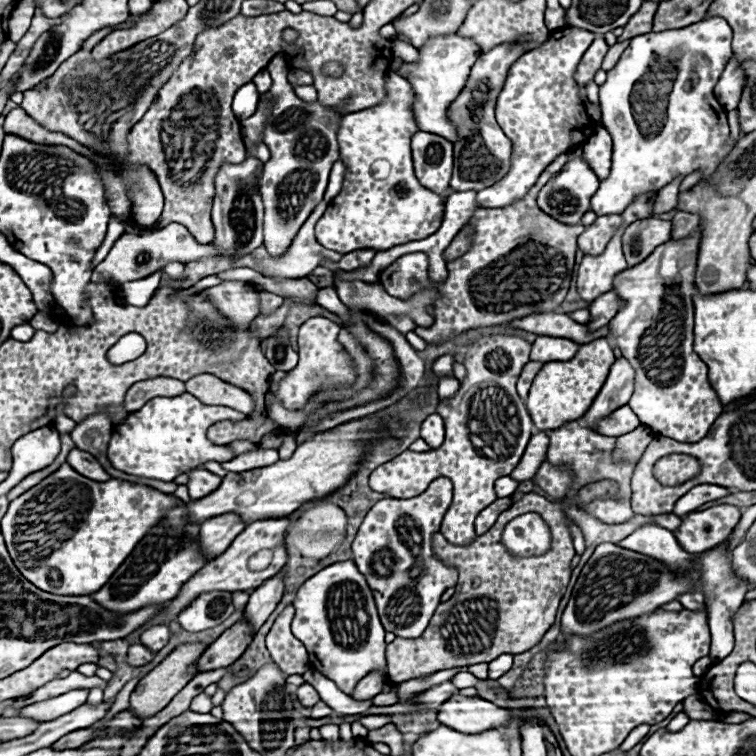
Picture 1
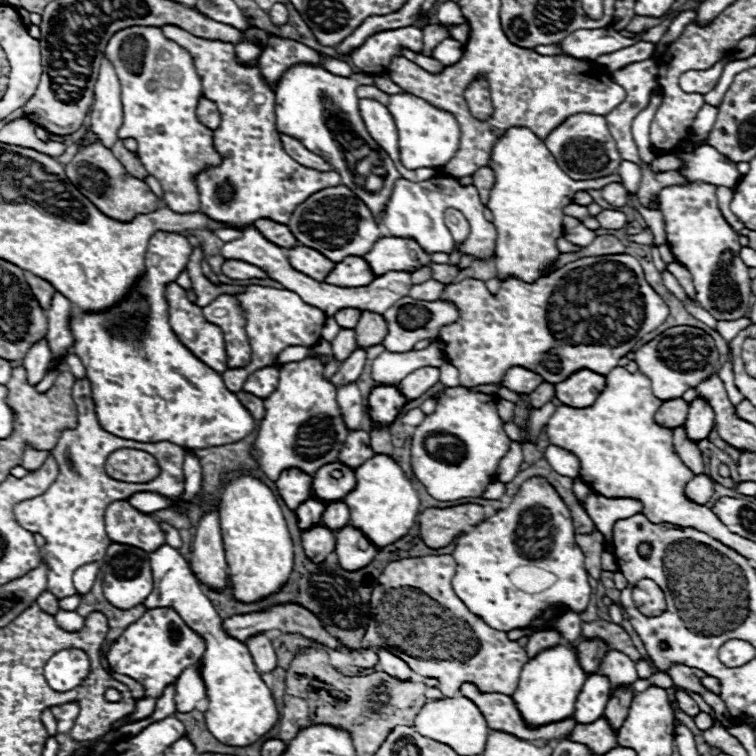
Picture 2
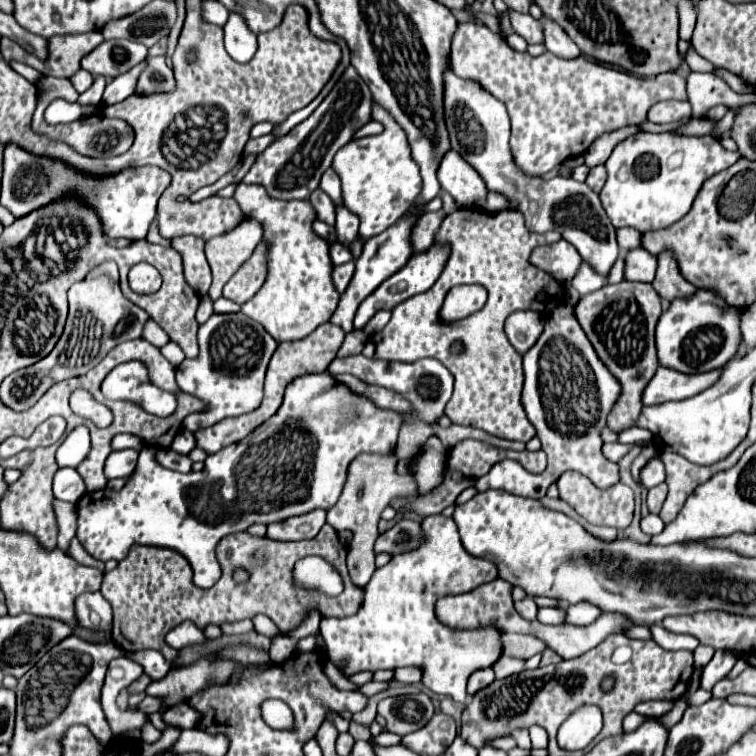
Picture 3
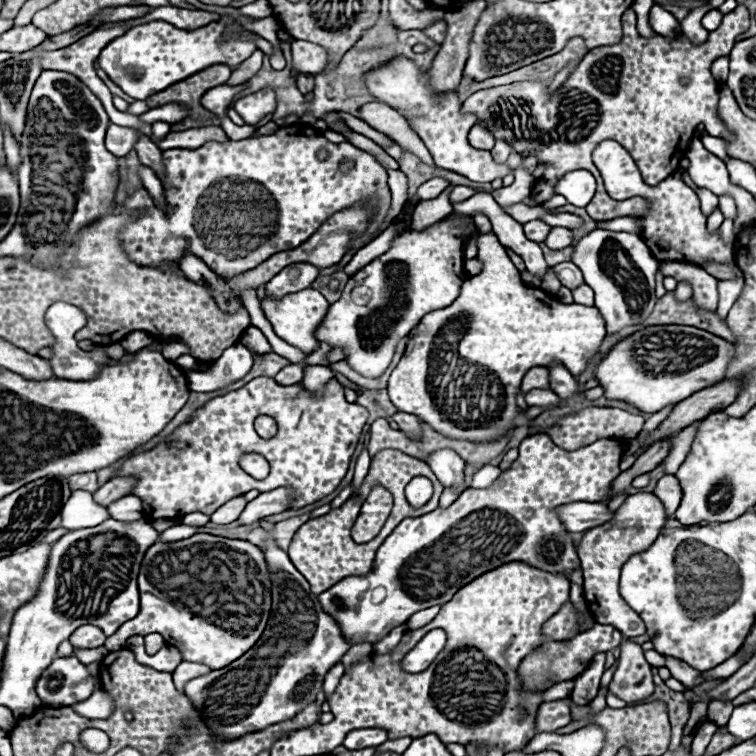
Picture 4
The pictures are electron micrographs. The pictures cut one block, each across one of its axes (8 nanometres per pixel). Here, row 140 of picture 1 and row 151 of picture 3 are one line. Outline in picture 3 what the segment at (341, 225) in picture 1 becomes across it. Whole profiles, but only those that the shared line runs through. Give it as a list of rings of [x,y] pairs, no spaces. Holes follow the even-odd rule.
[[[372,104],[372,120],[382,122],[382,134],[348,142],[338,150],[332,164],[342,180],[344,206],[360,218],[360,236],[366,240],[392,226],[422,190],[422,178],[418,178],[418,166],[410,158],[406,132],[378,104]]]

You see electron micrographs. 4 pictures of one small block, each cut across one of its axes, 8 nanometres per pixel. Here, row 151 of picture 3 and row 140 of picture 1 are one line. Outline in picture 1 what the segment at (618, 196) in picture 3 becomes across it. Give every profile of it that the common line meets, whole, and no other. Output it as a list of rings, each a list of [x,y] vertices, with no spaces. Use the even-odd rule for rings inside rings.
[[[710,16],[706,20],[700,20],[696,24],[678,30],[640,34],[630,40],[630,46],[622,52],[618,64],[612,70],[608,70],[608,80],[600,86],[602,122],[614,140],[614,154],[612,154],[612,168],[608,178],[600,180],[600,188],[590,200],[590,208],[598,216],[622,214],[624,208],[638,194],[648,190],[660,190],[680,174],[688,176],[694,170],[702,170],[702,180],[706,180],[716,172],[718,164],[724,162],[724,158],[734,148],[734,144],[728,144],[730,128],[728,128],[726,108],[722,108],[722,104],[716,100],[714,86],[718,84],[724,66],[732,58],[730,40],[732,40],[732,28],[720,16]],[[654,72],[656,74],[674,72],[674,82],[664,84],[662,76],[658,76],[656,84],[652,84]]]

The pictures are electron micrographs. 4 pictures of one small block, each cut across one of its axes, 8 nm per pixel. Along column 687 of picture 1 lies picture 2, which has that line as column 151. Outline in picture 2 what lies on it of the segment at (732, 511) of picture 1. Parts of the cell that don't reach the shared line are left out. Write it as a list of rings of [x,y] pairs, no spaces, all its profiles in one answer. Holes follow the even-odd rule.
[[[126,500],[112,502],[106,508],[106,532],[116,544],[130,544],[152,552],[164,544],[164,532],[150,514],[136,512]]]

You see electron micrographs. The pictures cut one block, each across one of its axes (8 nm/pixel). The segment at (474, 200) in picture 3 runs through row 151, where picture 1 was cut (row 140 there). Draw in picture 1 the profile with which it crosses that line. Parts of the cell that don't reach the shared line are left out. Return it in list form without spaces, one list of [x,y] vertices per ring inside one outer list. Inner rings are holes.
[[[458,32],[452,34],[442,34],[442,36],[432,36],[426,46],[418,48],[418,62],[404,62],[398,72],[410,80],[412,92],[414,92],[414,102],[412,102],[412,114],[416,118],[418,128],[426,132],[436,132],[438,136],[444,136],[446,140],[454,142],[456,140],[456,130],[450,124],[446,110],[452,104],[452,100],[462,92],[468,72],[472,64],[476,62],[480,54],[478,44],[472,38],[460,36]]]

